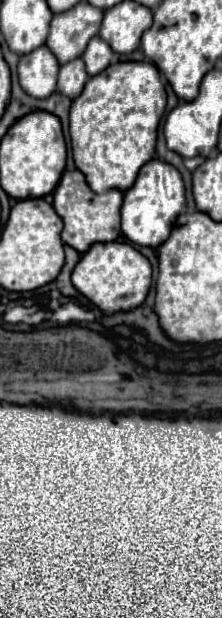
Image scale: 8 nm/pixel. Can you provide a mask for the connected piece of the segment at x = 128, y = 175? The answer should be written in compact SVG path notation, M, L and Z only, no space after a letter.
M117 62L87 80L83 92L71 104L69 136L75 166L85 174L91 190L107 192L117 188L125 192L129 186L133 186L139 168L155 156L157 126L165 112L165 102L167 94L161 82L161 74L157 66L149 62Z

